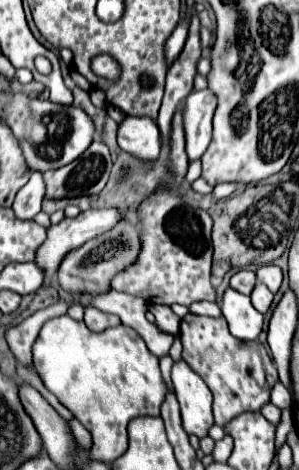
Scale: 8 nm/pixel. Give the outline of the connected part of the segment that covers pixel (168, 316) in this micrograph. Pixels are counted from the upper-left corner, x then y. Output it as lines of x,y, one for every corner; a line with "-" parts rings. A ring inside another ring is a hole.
150,304
150,312
156,316
156,324
160,330
170,332
170,334
178,334
180,332
180,318
172,312
170,306
162,306
162,304

